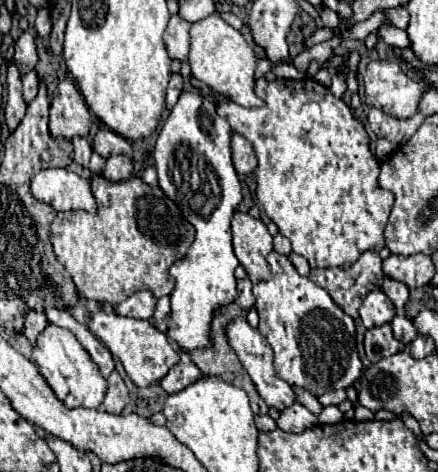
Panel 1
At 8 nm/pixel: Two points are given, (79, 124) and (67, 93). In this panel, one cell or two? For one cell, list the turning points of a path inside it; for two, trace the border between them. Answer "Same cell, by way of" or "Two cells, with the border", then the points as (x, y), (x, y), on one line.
Same cell, by way of (74, 97)

